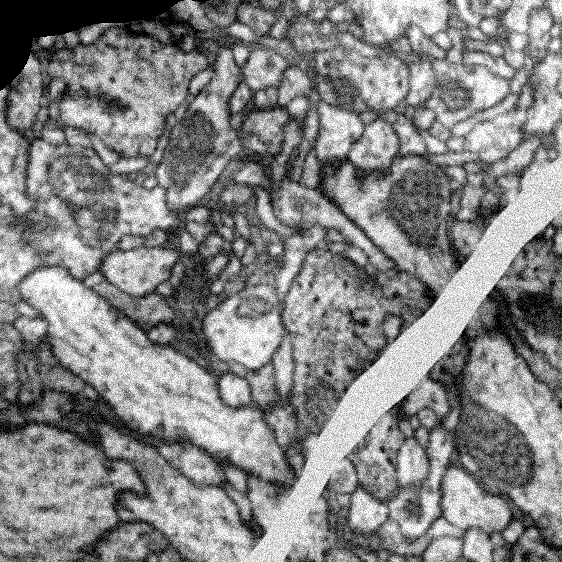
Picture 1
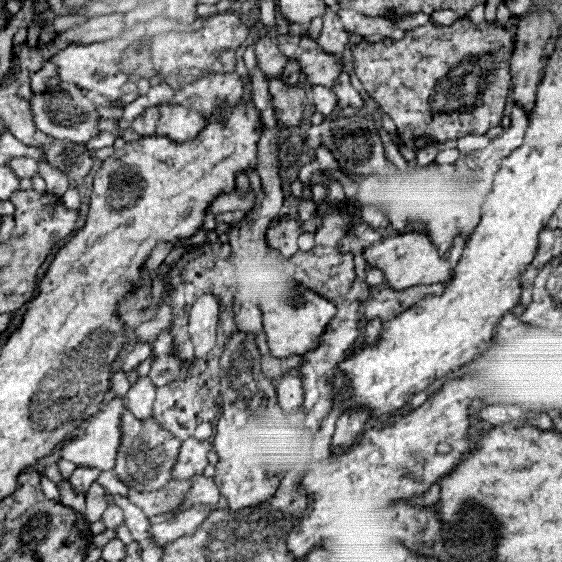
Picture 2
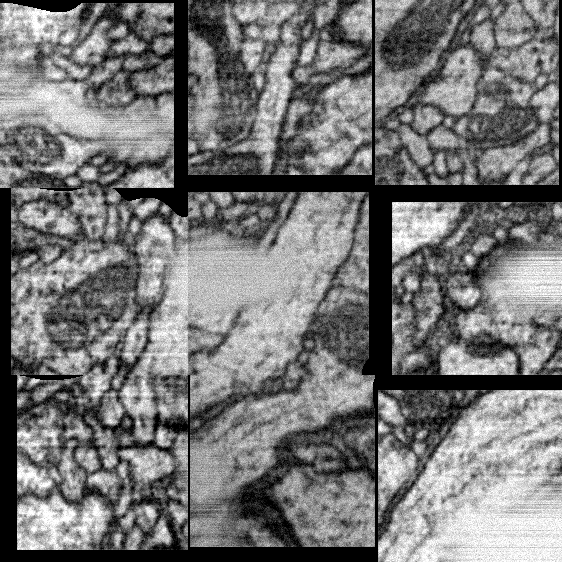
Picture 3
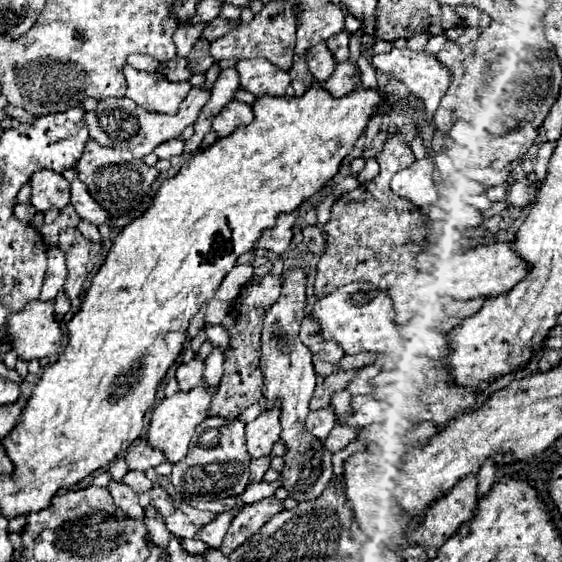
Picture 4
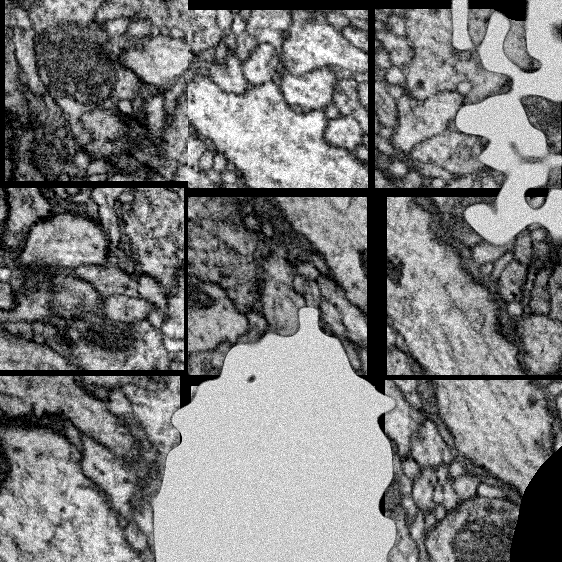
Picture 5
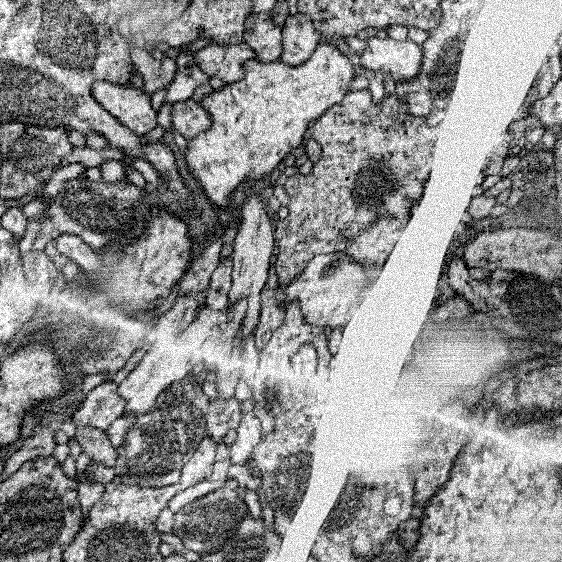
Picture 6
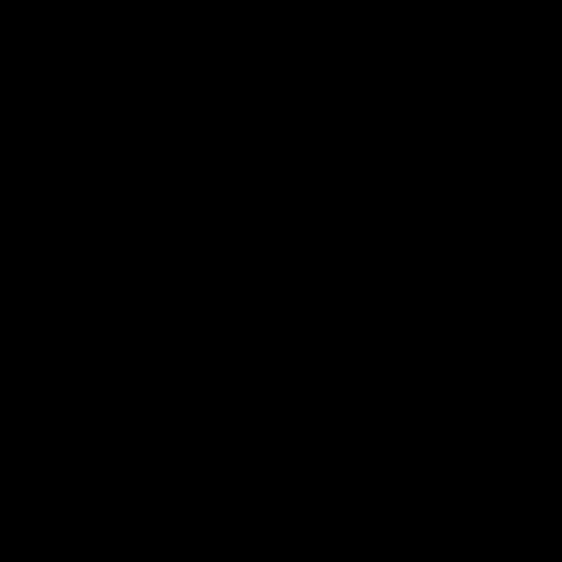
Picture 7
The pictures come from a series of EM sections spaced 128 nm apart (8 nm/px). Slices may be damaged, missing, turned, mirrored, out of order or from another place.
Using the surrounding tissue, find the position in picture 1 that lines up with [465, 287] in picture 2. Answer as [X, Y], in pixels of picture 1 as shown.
[66, 281]

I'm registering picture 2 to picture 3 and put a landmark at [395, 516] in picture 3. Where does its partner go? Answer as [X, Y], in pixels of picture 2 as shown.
[45, 278]

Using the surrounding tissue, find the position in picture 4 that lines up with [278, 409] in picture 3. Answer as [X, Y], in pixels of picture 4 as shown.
[530, 402]

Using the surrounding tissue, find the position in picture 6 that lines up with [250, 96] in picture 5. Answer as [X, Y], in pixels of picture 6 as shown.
[269, 81]

